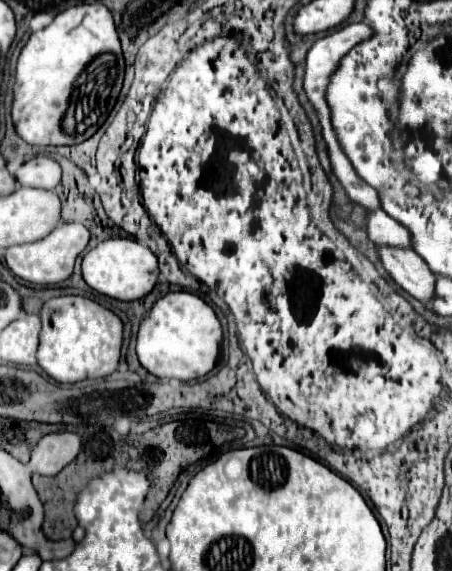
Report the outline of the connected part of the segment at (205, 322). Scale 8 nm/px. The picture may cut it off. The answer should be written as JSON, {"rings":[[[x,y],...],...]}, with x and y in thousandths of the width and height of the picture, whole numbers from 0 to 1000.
{"rings":[[[374,511],[369,518],[361,518],[343,529],[330,557],[321,557],[312,564],[308,585],[303,585],[303,623],[308,623],[312,641],[325,651],[334,651],[338,658],[392,662],[392,665],[418,669],[431,662],[449,662],[454,655],[462,655],[476,644],[489,595],[493,595],[489,564],[458,529],[449,529],[436,515],[423,515],[423,511]]]}

